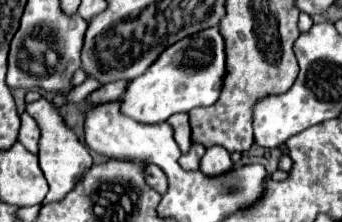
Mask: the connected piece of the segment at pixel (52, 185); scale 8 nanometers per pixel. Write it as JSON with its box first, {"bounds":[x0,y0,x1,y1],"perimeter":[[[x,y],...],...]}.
{"bounds":[25,98,93,206],"perimeter":[[[39,98],[35,102],[27,102],[25,104],[25,112],[31,114],[39,126],[41,126],[41,142],[39,142],[39,166],[49,182],[49,192],[43,200],[43,206],[49,204],[49,202],[57,202],[57,200],[63,200],[71,188],[85,178],[85,174],[89,172],[89,168],[93,166],[93,160],[91,160],[91,154],[89,150],[79,142],[79,138],[73,134],[73,130],[69,130],[65,124],[63,124],[63,118],[59,116],[59,112],[55,110],[55,106],[51,102],[47,102],[45,98]]]}

